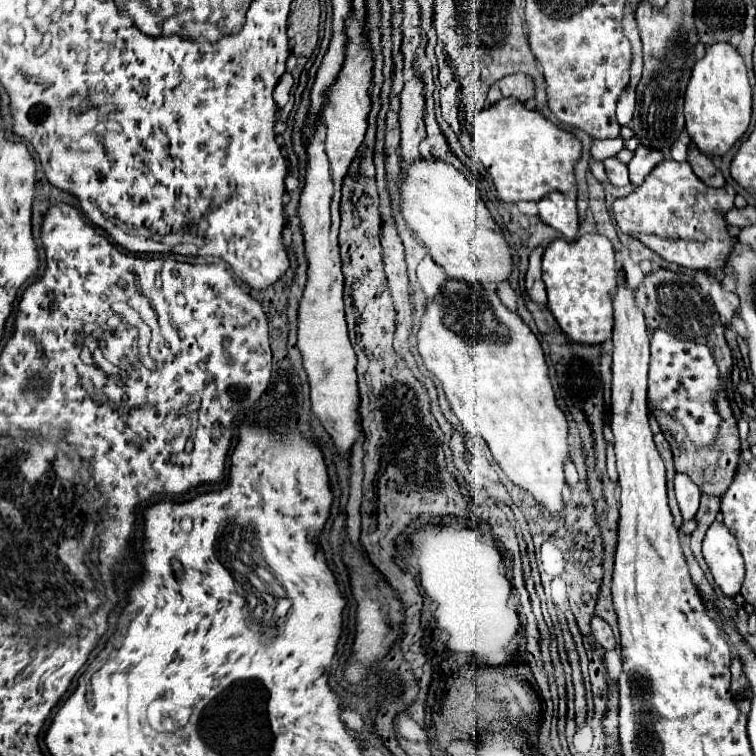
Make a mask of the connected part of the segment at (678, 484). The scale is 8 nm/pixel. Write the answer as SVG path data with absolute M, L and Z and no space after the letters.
M675 473L673 483L675 483L675 495L679 501L679 509L681 509L683 519L693 519L699 509L699 497L701 497L699 487L685 473Z

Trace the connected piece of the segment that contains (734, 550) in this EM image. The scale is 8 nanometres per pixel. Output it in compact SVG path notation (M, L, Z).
M713 523L703 539L703 557L721 591L729 597L739 593L741 577L745 575L743 557L735 537L723 523Z

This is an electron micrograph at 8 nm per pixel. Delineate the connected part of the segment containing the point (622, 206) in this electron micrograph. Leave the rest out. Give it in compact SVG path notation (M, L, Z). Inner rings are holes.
M665 159L645 177L641 187L637 187L627 197L615 199L613 215L617 227L623 233L639 239L645 247L655 251L665 261L677 263L685 269L699 269L699 271L707 271L709 275L715 275L725 267L725 261L729 259L729 253L733 249L733 237L729 235L729 225L725 223L725 213L733 209L733 199L735 199L735 189L729 183L725 183L719 189L709 187L693 173L687 161L679 163L675 159Z

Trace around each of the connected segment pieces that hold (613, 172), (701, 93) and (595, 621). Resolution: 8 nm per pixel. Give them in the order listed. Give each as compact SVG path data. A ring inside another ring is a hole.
M609 157L603 161L609 183L613 183L615 187L625 187L629 185L629 177L627 177L627 165L621 163L617 157Z
M715 43L693 67L685 93L685 129L707 157L723 157L749 127L751 85L741 55L729 43Z
M593 617L593 619L591 619L591 633L593 633L593 637L603 645L605 651L615 649L613 631L611 631L611 627L609 627L601 617Z

